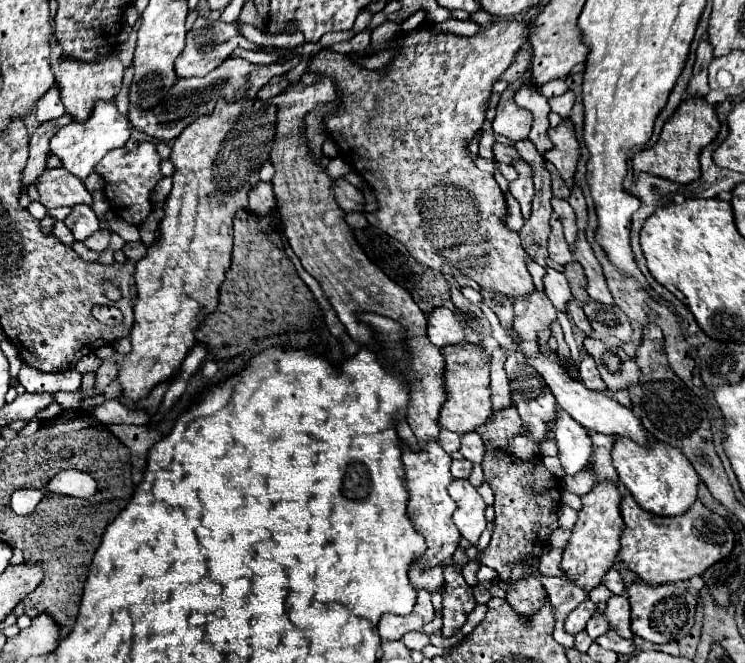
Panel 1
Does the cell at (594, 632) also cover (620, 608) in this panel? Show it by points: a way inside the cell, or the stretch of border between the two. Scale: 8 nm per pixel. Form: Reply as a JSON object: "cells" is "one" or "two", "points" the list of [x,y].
{"cells":"two","points":[[607,603],[605,616],[606,619],[609,620],[611,628]]}

